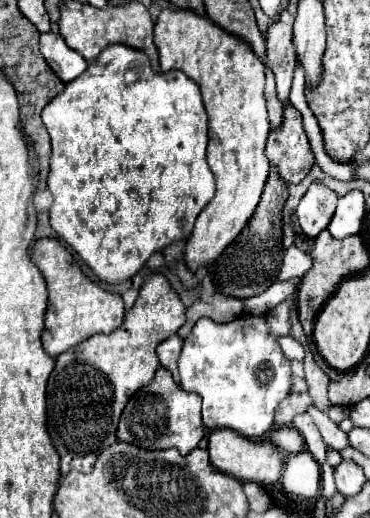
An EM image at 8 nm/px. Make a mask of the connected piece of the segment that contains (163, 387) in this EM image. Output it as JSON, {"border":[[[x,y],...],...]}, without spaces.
{"border":[[[158,368],[154,380],[142,386],[126,404],[120,424],[118,424],[118,440],[126,444],[134,444],[144,450],[164,450],[178,448],[180,454],[188,454],[198,446],[204,436],[204,424],[200,416],[200,396],[184,392],[178,384],[174,384],[172,374],[166,368]]]}

